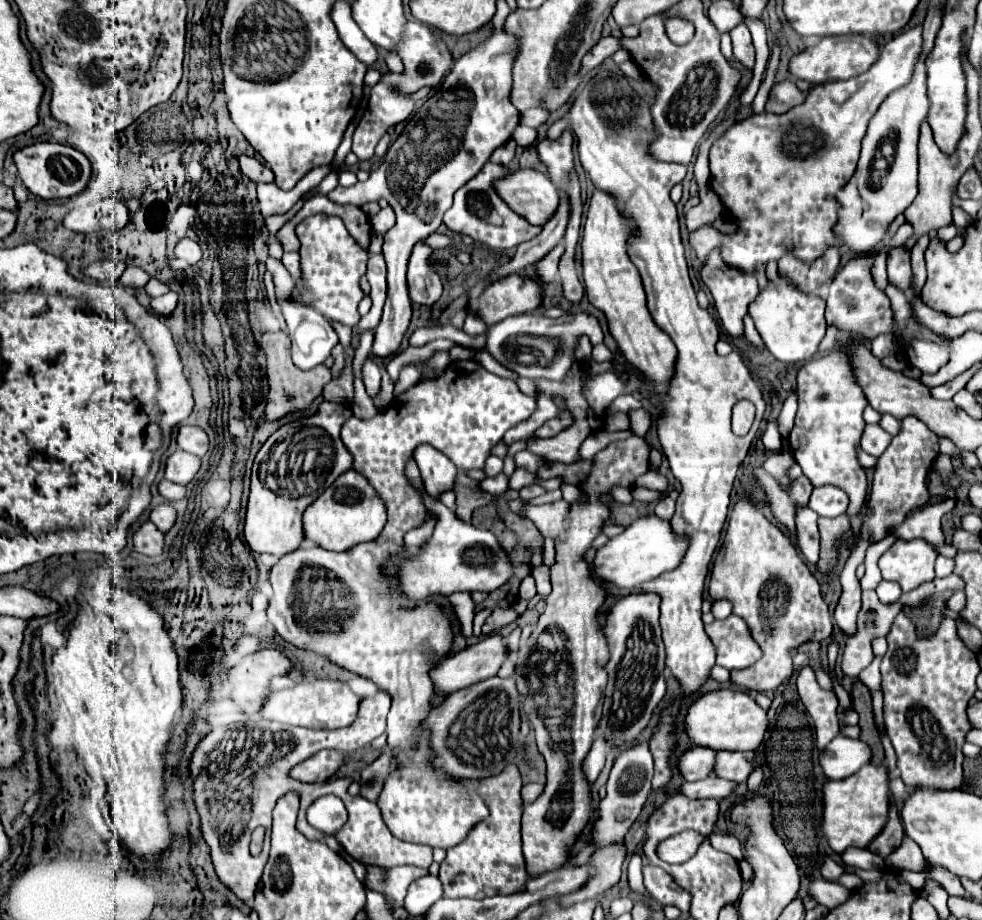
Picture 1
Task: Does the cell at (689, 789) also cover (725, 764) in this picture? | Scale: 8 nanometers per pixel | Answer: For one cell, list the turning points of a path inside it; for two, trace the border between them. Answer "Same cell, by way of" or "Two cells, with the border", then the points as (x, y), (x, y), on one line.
Two cells, with the border (713, 775), (715, 777), (720, 777), (724, 780), (728, 779), (732, 782), (737, 783)

